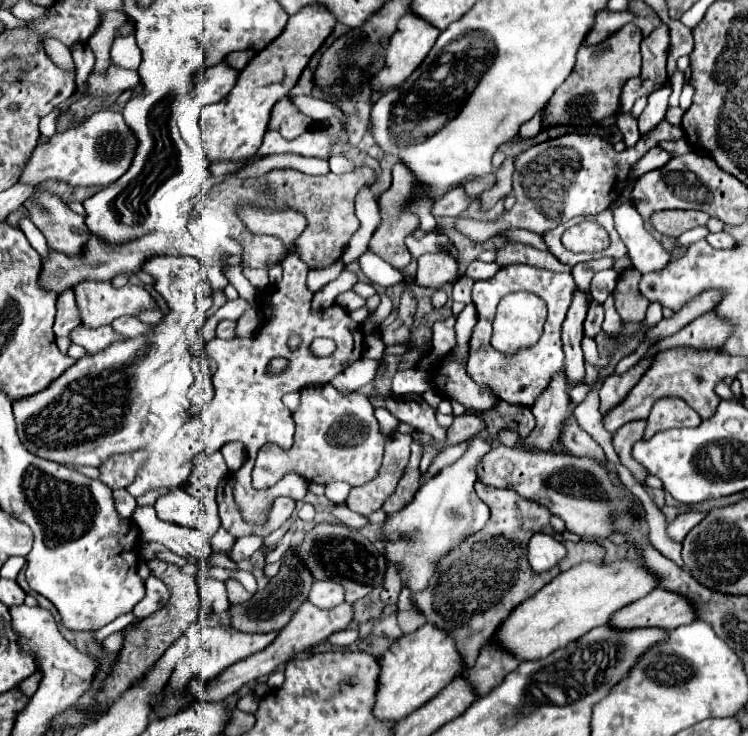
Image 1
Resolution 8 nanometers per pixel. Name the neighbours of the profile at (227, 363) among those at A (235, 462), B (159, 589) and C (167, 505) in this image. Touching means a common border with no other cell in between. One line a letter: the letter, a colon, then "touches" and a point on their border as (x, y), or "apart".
A: touches (244, 449)
B: apart
C: touches (175, 487)

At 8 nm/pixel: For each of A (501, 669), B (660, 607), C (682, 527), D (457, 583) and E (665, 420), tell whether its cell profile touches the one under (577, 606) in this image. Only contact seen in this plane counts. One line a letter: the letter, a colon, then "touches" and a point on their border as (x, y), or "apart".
A: touches (507, 651)
B: touches (630, 602)
C: apart
D: touches (542, 587)
E: apart

